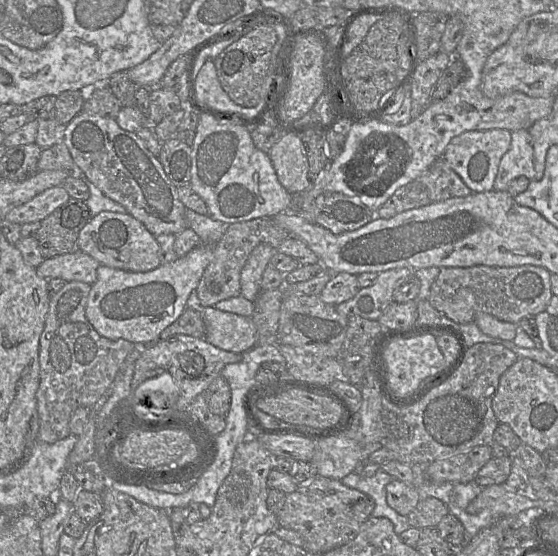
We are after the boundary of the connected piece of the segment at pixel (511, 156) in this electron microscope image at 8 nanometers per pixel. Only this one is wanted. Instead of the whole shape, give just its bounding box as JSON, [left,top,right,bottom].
[493,129,535,191]

